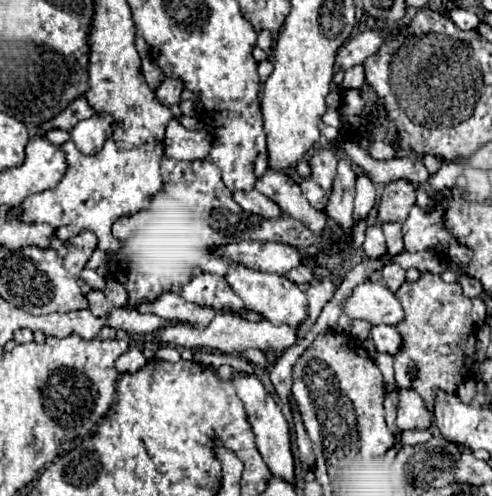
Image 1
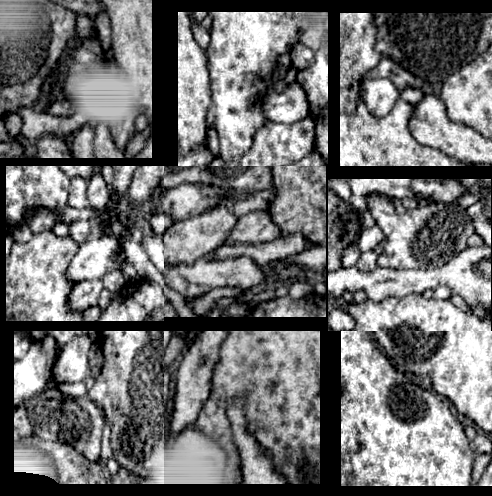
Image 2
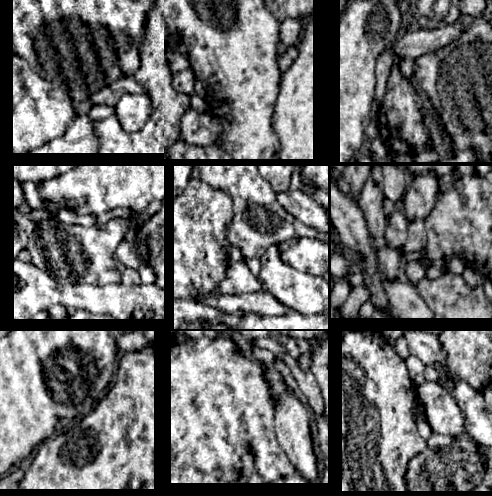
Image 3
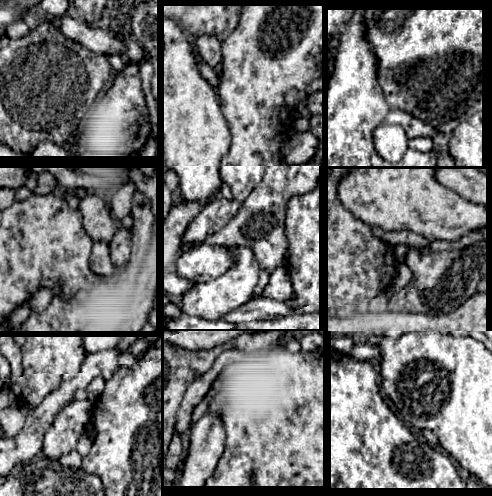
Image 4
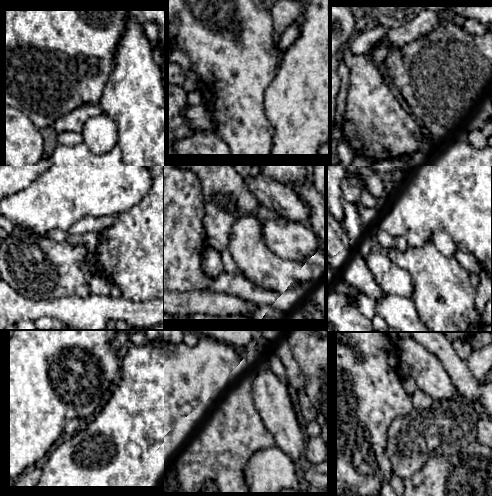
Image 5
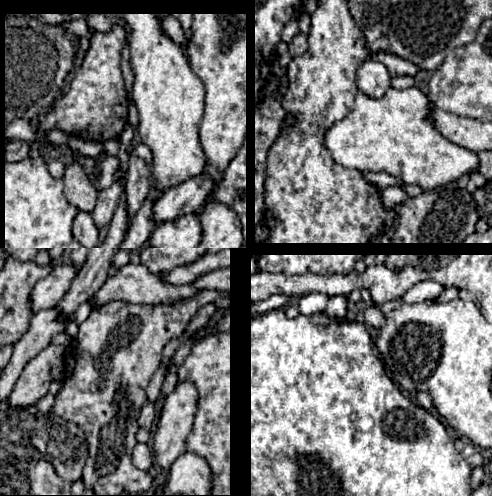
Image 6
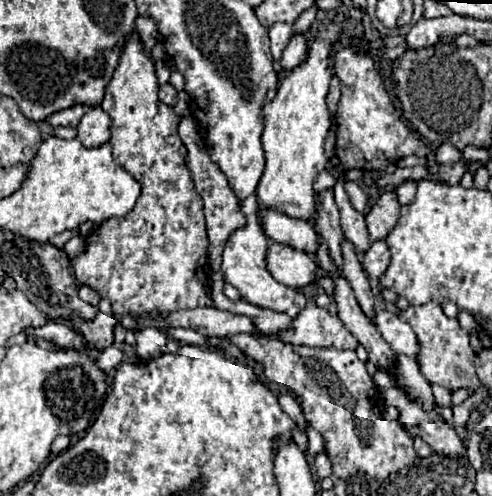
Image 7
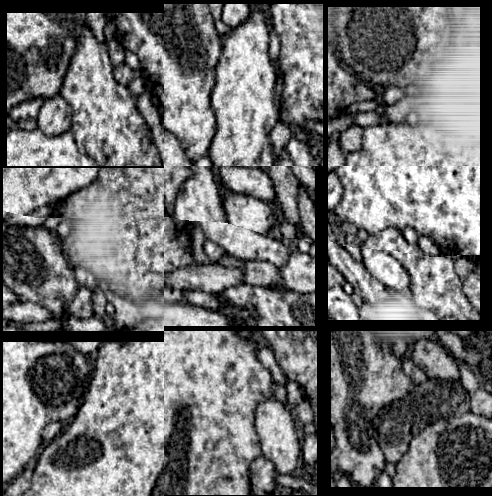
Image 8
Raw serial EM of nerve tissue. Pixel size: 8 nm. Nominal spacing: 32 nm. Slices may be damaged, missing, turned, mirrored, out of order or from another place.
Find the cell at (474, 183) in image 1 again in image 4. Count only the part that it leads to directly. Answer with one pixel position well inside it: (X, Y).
(2, 199)

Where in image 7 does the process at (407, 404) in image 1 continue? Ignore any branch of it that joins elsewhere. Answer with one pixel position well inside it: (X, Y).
(440, 435)

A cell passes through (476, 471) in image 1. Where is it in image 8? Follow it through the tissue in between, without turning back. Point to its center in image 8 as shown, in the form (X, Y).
(484, 404)

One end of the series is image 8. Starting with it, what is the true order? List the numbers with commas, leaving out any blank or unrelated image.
8, 7, 6, 5, 4, 3, 2, 1

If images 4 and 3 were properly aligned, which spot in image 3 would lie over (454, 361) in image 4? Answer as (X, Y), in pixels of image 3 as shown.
(38, 347)

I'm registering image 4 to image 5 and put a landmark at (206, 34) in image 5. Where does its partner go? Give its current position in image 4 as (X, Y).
(286, 63)

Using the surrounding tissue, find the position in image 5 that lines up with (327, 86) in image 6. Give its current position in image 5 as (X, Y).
(147, 139)

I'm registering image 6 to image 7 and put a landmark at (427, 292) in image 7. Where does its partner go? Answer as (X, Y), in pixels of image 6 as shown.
(17, 250)

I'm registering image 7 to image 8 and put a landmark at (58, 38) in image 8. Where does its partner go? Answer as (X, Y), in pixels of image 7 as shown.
(106, 51)

